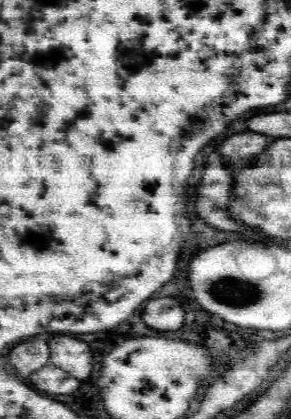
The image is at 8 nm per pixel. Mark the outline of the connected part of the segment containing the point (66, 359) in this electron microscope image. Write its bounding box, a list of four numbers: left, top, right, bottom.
[49,337,93,379]

